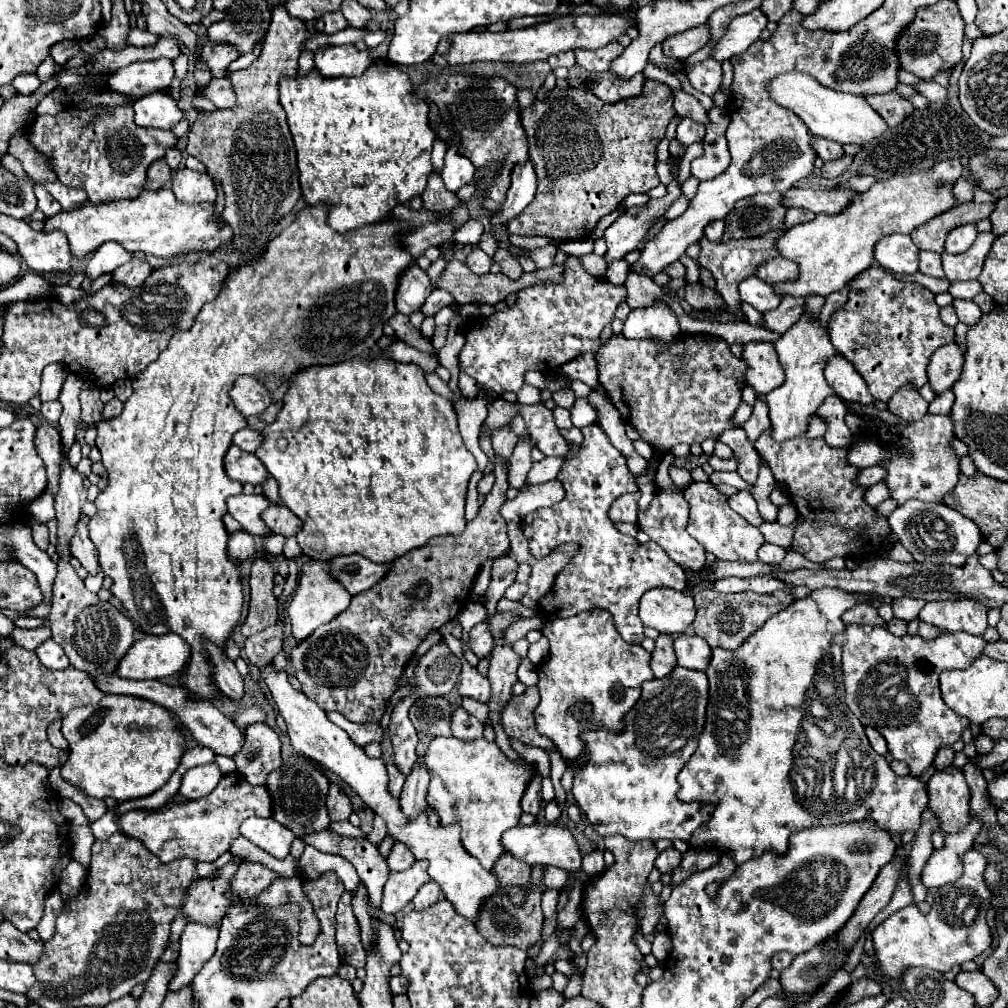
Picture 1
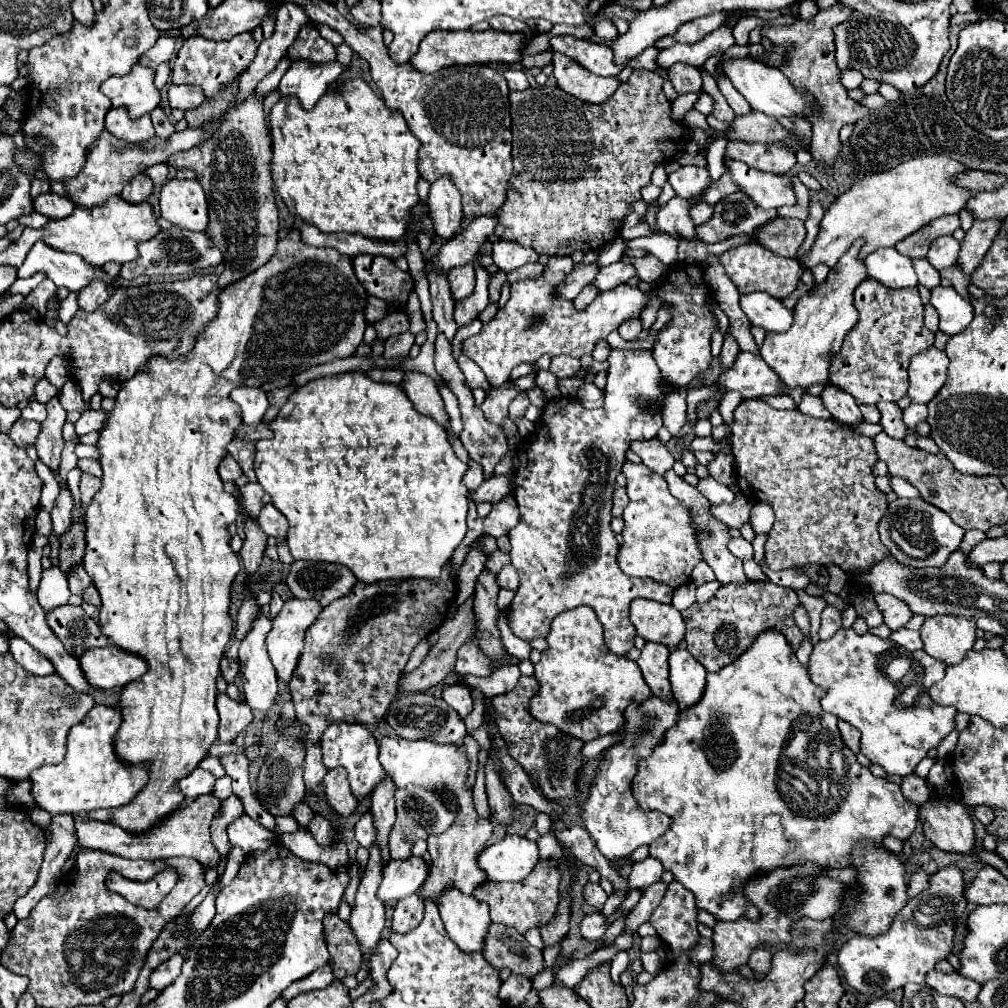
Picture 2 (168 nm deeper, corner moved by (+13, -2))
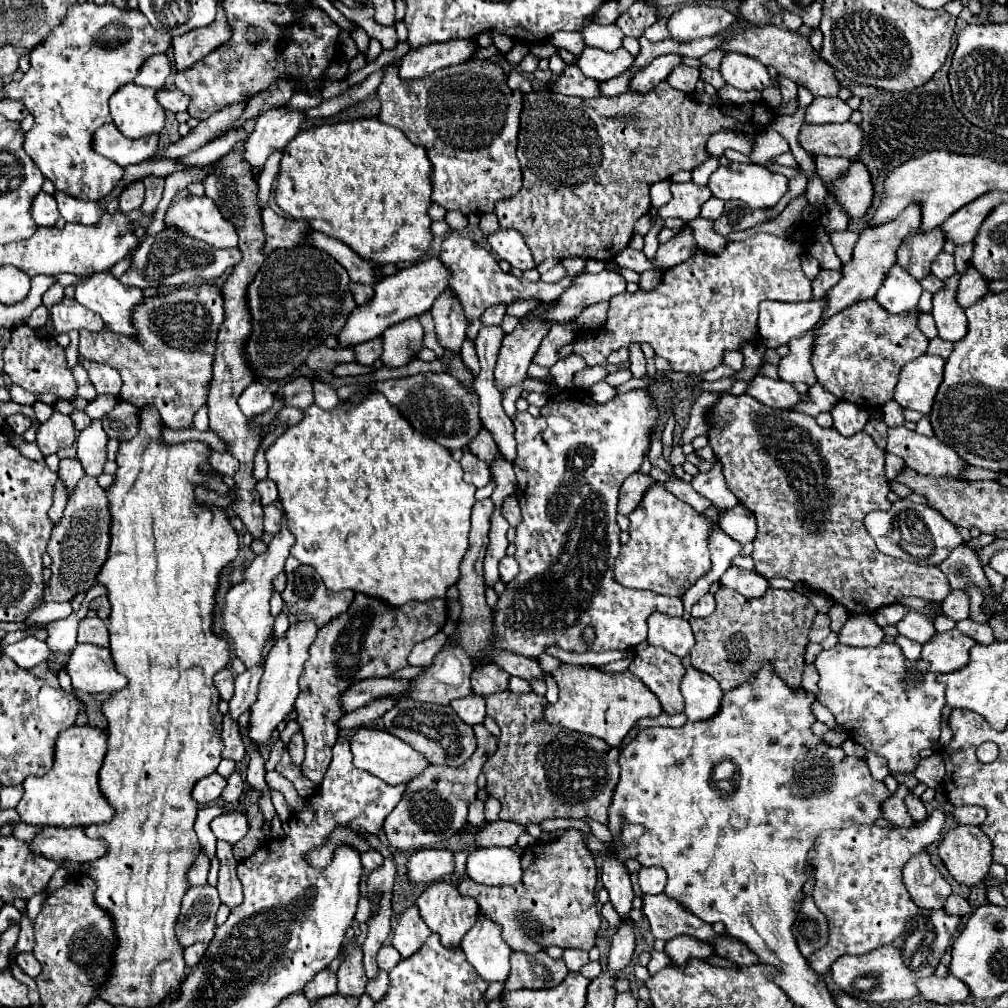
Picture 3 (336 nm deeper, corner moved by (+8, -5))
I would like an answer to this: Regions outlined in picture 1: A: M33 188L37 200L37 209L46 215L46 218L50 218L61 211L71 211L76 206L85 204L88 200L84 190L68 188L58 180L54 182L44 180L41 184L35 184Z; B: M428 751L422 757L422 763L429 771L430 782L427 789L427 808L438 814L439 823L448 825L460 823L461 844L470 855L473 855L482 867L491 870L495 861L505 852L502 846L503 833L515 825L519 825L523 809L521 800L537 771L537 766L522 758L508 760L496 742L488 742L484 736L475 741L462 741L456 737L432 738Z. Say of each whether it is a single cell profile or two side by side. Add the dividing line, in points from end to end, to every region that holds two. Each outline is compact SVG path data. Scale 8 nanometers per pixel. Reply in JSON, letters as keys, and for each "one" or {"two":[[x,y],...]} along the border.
{"A":{"two":[[42,184],[52,197],[62,210]]},"B":"one"}

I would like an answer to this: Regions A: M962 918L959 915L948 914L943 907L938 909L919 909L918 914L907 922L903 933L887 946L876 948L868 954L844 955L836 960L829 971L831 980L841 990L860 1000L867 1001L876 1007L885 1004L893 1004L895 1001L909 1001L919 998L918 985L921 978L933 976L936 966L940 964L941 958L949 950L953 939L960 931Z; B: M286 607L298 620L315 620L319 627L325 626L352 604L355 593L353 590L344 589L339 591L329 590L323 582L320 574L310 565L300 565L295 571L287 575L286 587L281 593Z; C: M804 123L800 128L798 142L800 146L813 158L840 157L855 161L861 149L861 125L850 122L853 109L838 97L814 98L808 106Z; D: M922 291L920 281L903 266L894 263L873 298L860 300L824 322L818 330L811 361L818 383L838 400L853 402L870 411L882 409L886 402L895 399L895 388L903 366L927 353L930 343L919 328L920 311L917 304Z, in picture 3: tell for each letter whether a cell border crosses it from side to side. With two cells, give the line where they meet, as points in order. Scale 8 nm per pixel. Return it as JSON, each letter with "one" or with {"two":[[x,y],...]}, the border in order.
{"A":"one","B":"one","C":{"two":[[848,121],[826,123],[804,123]]},"D":{"two":[[873,298],[892,313],[899,313],[916,307]]}}

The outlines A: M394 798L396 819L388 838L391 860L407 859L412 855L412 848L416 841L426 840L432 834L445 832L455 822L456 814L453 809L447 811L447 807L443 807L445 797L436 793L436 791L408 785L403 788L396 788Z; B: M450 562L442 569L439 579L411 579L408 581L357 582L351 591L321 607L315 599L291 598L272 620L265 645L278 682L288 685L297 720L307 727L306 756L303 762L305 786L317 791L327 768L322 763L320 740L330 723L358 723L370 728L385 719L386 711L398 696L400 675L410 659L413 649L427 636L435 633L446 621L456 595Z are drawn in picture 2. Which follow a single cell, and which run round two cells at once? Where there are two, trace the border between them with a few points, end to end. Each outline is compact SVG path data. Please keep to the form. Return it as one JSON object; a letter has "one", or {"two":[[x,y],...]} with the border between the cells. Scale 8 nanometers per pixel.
{"A":"one","B":{"two":[[323,607],[305,631],[303,650],[298,657],[288,686]]}}

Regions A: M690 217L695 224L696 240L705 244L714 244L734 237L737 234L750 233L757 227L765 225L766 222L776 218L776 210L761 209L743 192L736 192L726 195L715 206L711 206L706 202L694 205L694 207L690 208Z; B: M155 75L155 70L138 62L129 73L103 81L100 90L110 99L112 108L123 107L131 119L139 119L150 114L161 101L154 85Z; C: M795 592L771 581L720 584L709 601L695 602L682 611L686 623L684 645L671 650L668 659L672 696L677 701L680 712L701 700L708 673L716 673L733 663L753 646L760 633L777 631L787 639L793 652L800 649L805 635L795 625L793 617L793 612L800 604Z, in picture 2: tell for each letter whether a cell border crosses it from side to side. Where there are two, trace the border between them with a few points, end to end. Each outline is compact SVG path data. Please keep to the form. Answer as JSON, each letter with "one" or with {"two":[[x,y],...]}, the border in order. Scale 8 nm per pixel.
{"A":{"two":[[714,206],[712,215],[701,225],[695,225]]},"B":"one","C":{"two":[[684,644],[686,650],[708,672]]}}

